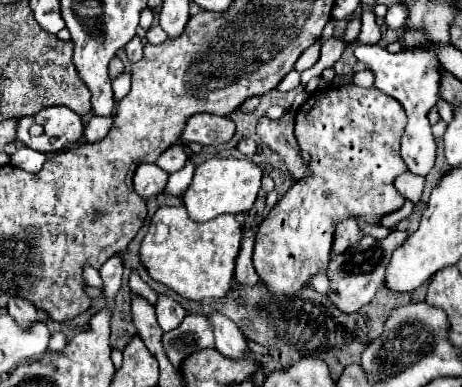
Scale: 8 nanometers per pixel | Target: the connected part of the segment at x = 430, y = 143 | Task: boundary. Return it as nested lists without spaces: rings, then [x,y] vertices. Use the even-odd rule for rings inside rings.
[[[359,45],[355,49],[355,57],[365,63],[377,77],[375,89],[391,95],[401,103],[407,113],[407,127],[401,137],[401,157],[407,163],[407,169],[415,175],[427,175],[435,163],[435,137],[431,133],[431,125],[427,121],[429,109],[439,99],[439,61],[435,61],[435,53],[429,51],[409,51],[403,49],[399,53],[389,53],[379,45]]]

